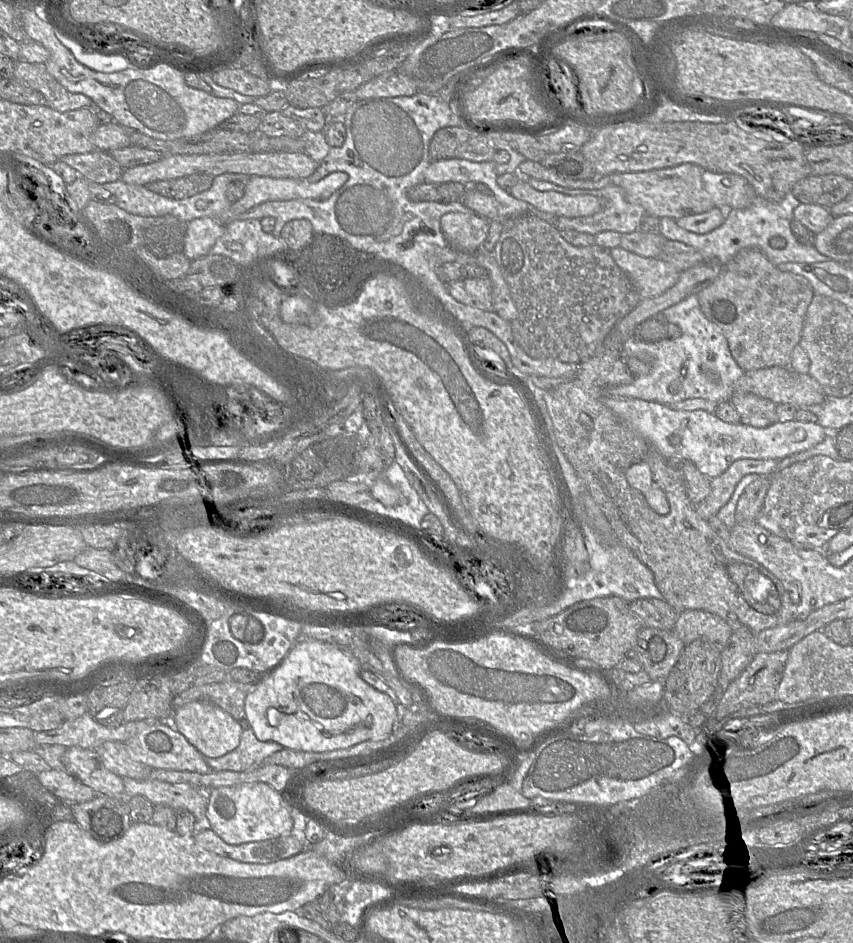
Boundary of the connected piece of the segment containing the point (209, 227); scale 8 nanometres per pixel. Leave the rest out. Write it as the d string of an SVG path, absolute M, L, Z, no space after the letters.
M210 217L191 220L186 227L183 254L191 261L208 255L225 227Z

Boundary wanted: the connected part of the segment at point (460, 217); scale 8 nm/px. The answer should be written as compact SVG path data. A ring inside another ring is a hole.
M449 212L440 219L447 244L459 252L476 253L488 235L490 220L474 213Z

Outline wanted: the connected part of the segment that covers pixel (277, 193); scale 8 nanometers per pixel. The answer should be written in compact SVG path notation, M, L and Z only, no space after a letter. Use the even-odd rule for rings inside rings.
M341 171L333 172L315 183L307 179L252 176L247 182L244 196L232 204L232 212L241 214L267 201L326 200L347 180L348 174Z

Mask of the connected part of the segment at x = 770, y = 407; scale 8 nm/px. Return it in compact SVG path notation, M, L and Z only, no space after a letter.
M735 392L730 402L740 416L740 423L765 428L778 422L777 404L747 392Z

